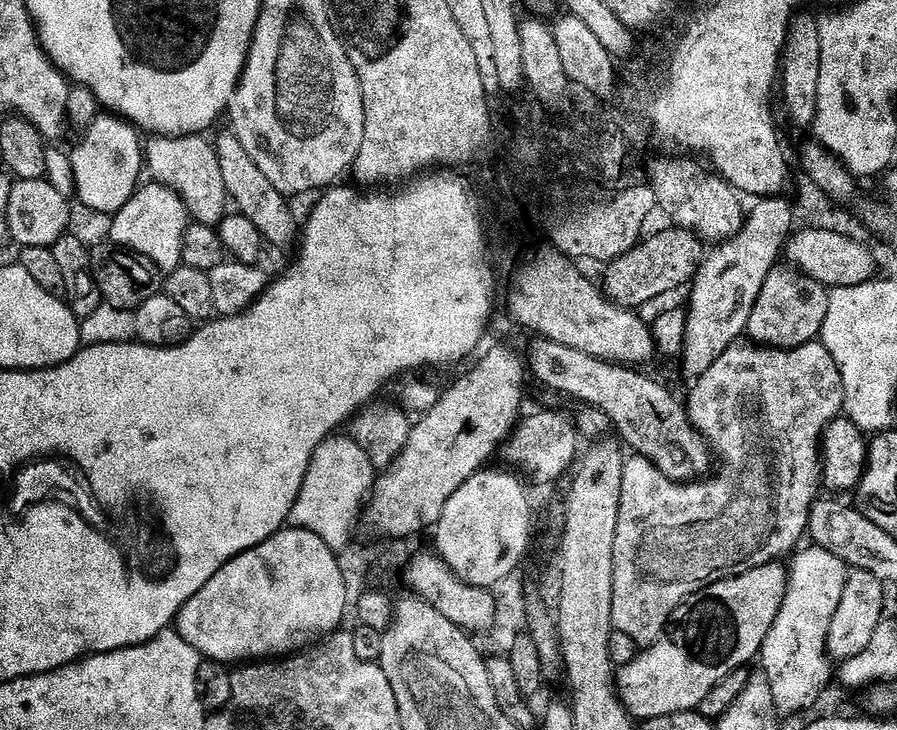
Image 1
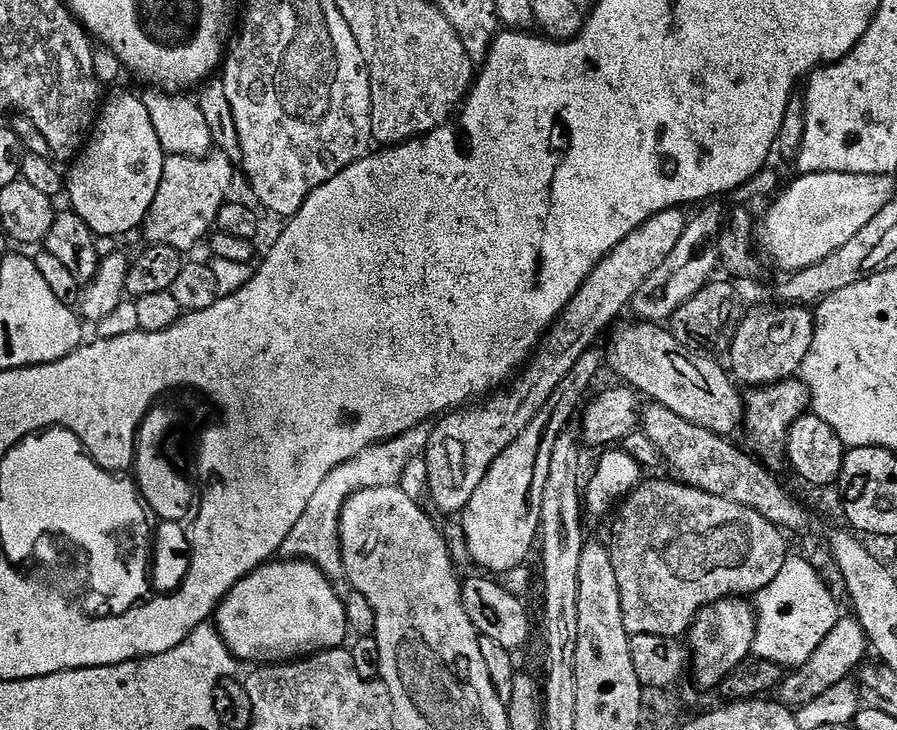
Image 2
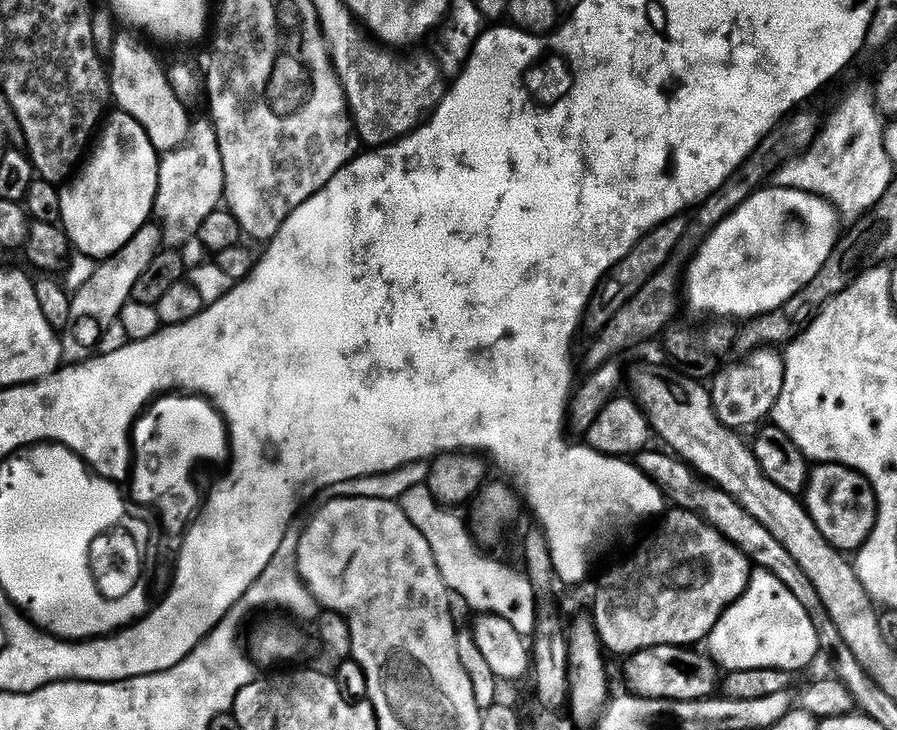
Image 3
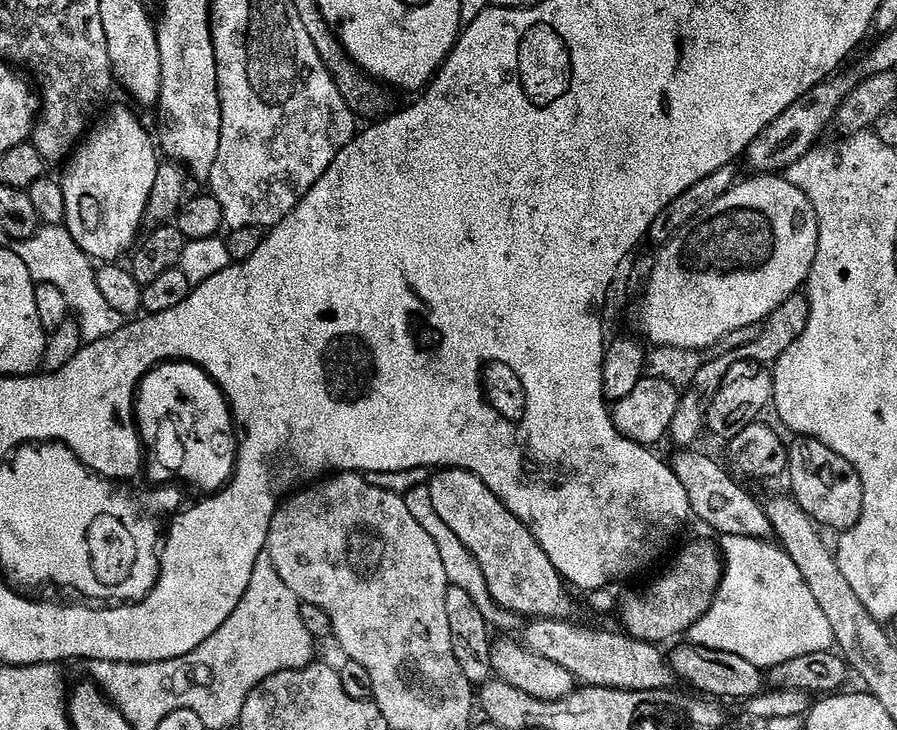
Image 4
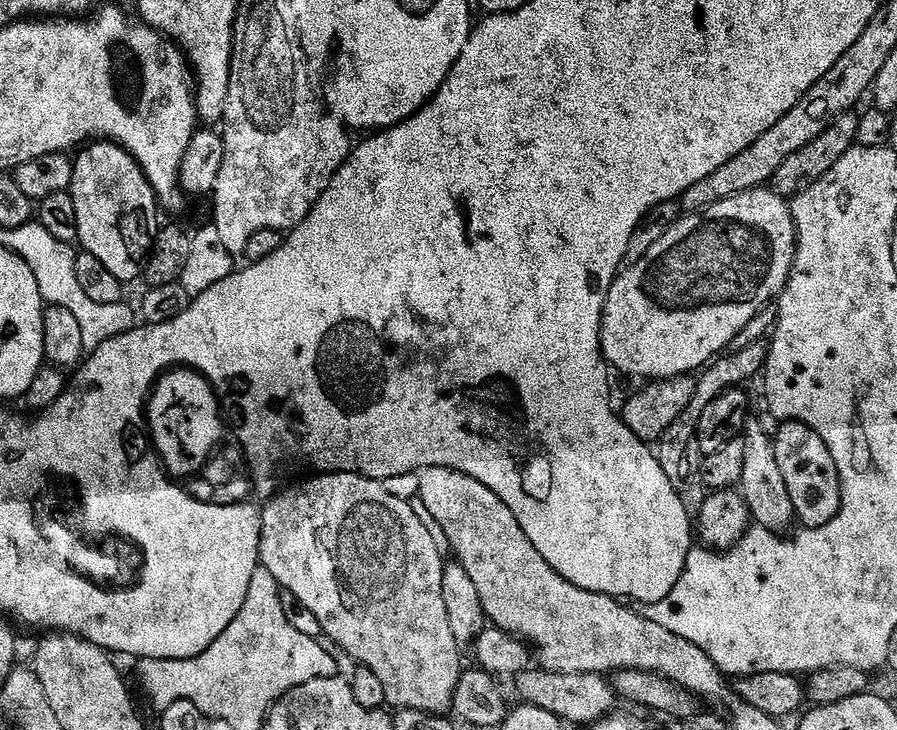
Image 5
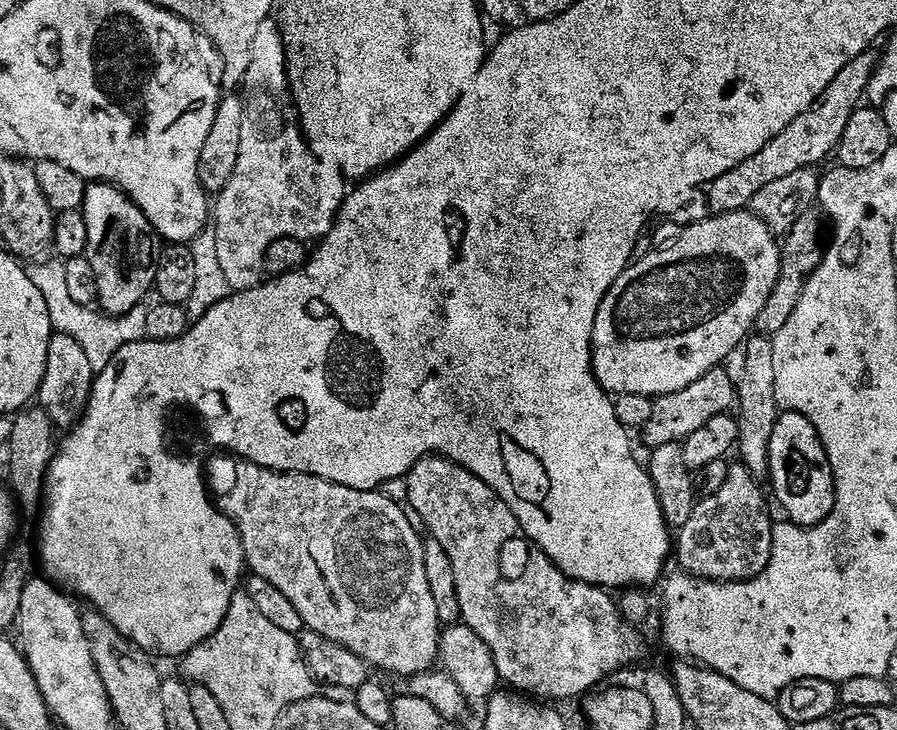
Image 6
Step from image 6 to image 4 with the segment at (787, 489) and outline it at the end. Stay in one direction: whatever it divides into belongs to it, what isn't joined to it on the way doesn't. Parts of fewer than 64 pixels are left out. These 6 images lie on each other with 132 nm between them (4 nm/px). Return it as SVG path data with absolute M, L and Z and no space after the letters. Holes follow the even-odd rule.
M796 436L787 445L788 463L786 474L792 483L792 499L806 510L806 514L815 520L821 529L836 528L847 530L853 528L862 514L862 482L858 478L856 464L846 462L842 454L834 454L830 446L818 442L809 436Z

